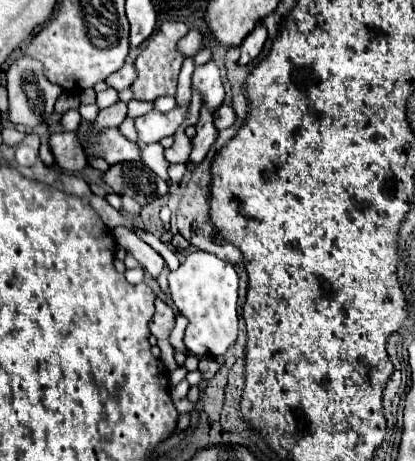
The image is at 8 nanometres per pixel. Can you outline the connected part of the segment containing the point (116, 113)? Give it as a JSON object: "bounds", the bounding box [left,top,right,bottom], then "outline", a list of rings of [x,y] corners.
{"bounds":[93,102,127,132],"outline":[[[117,102],[117,104],[113,104],[113,106],[109,106],[109,108],[103,108],[101,112],[99,112],[99,116],[95,118],[95,126],[93,126],[93,130],[97,132],[97,130],[101,130],[103,126],[119,126],[123,120],[125,120],[125,116],[127,116],[127,104],[125,102]]]}

